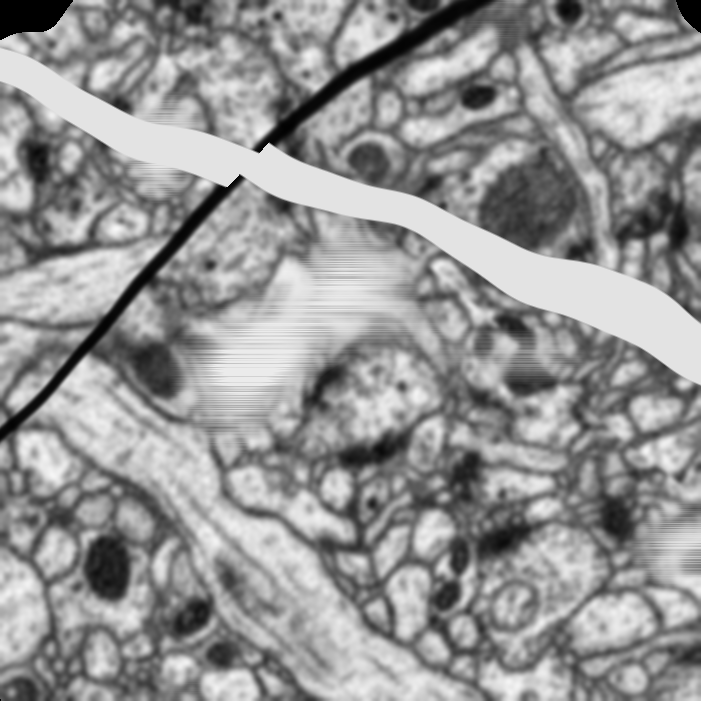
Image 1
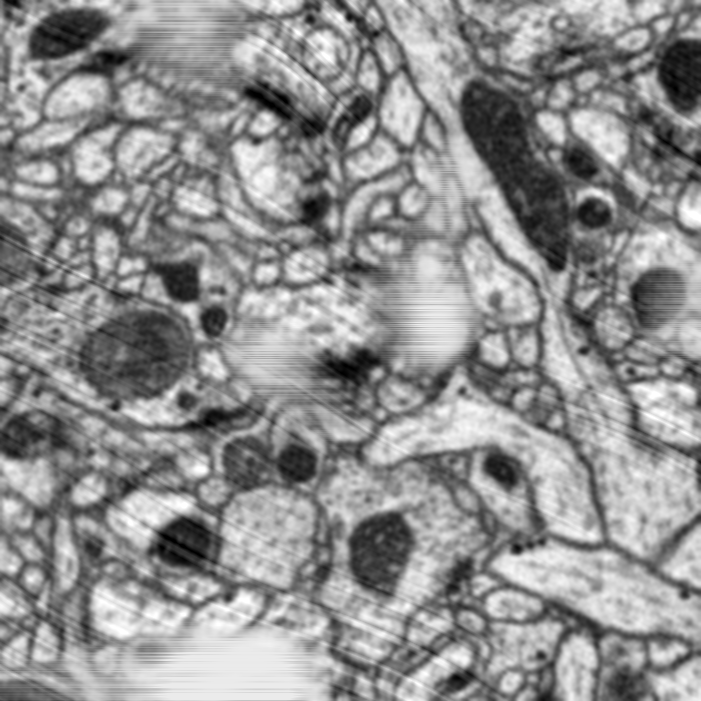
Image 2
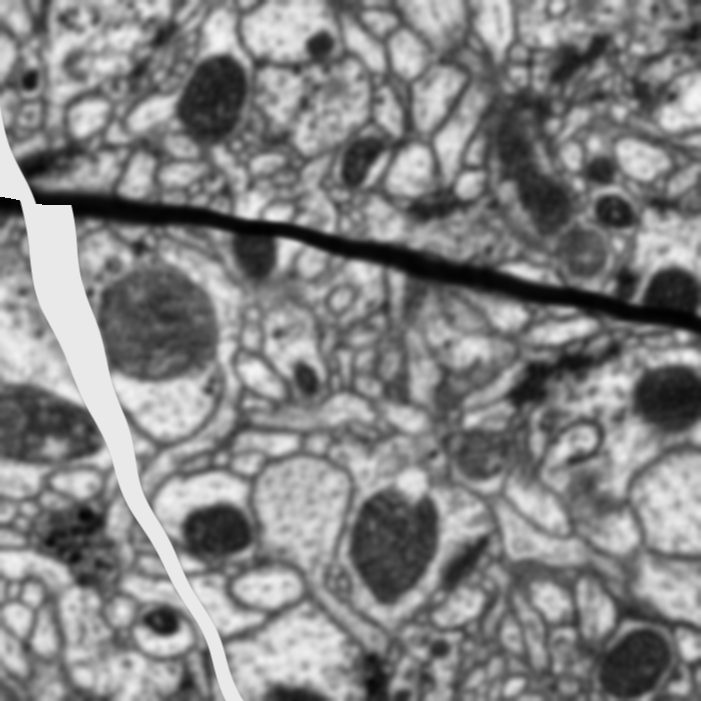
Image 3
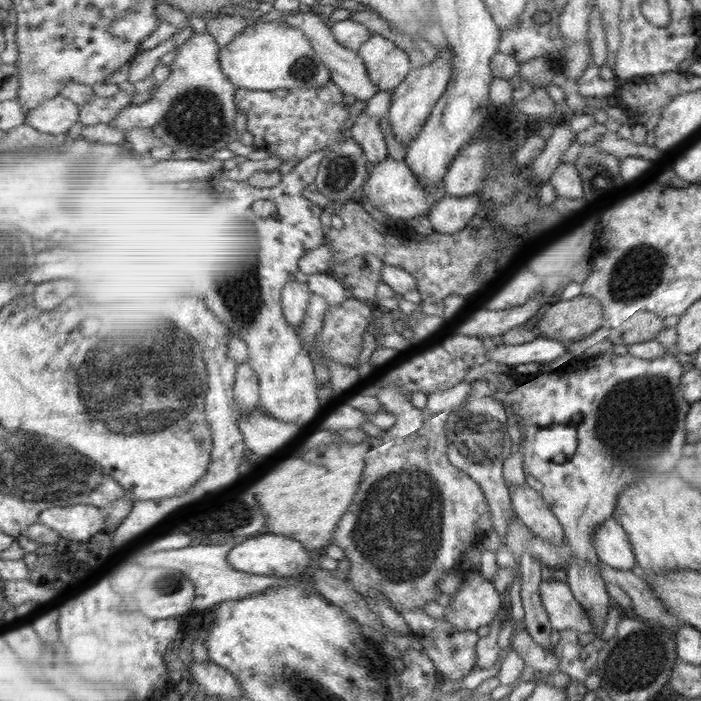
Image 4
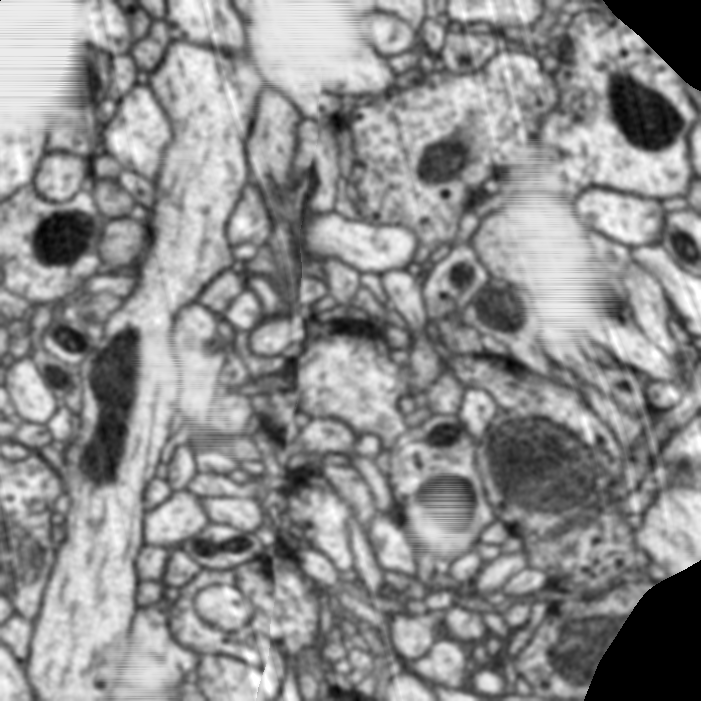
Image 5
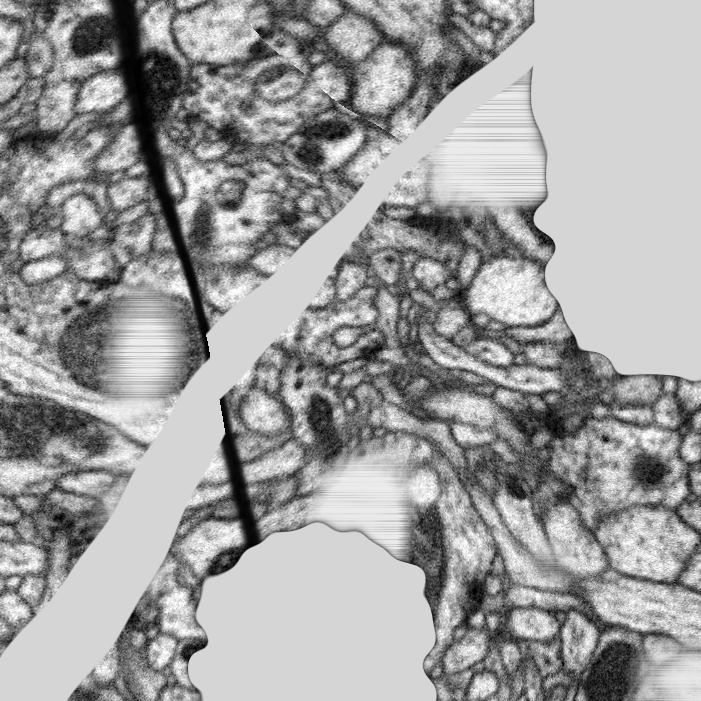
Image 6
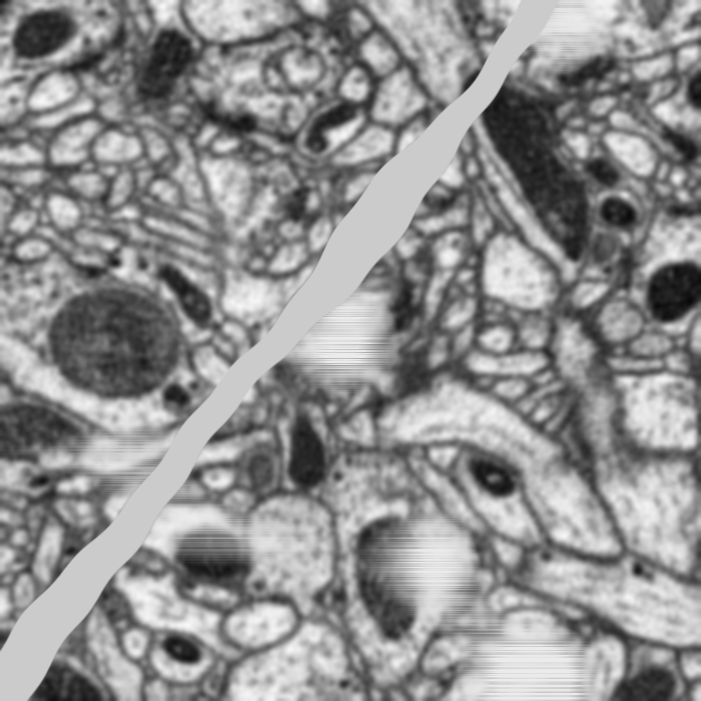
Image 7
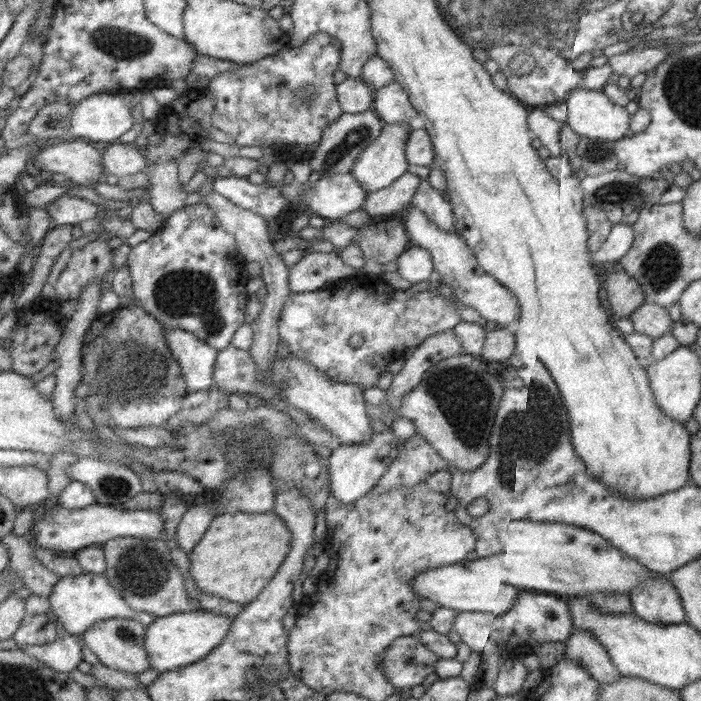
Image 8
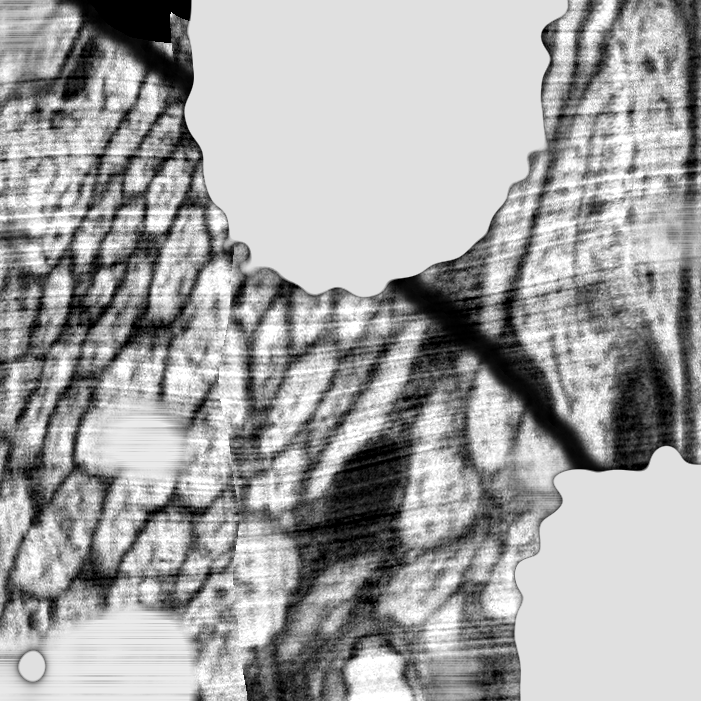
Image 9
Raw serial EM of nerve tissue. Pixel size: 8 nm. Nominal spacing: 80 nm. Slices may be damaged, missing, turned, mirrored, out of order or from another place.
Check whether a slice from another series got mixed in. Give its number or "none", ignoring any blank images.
9

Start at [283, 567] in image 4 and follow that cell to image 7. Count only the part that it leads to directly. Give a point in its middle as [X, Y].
[255, 624]

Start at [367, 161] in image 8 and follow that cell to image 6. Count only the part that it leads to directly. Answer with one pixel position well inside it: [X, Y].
[385, 77]

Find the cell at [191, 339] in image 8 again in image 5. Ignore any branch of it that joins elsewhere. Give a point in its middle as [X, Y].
[479, 406]

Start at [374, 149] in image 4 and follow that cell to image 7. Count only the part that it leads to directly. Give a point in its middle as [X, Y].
[356, 86]

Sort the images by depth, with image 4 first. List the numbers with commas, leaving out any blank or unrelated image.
4, 3, 6, 7, 2, 5, 1, 8

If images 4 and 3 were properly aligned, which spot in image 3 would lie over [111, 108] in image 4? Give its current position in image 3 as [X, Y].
[140, 98]

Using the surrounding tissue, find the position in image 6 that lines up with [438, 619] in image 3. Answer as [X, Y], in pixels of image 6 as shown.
[455, 660]

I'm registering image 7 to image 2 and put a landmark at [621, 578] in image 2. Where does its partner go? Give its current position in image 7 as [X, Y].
[641, 583]

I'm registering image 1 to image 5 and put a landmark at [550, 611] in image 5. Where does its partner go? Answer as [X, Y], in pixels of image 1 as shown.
[673, 247]

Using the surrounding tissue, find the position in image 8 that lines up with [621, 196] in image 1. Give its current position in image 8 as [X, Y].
[49, 336]

